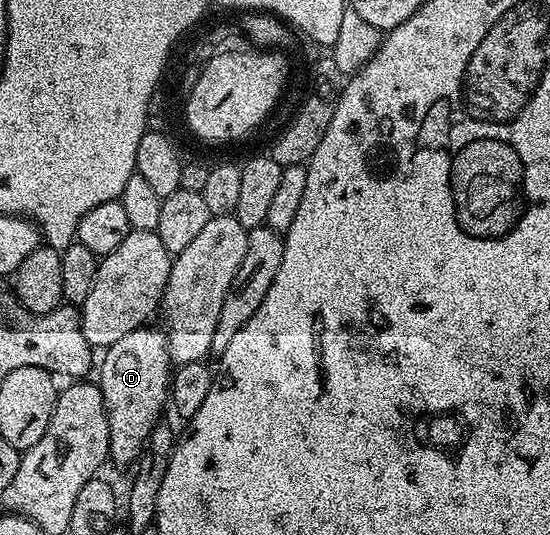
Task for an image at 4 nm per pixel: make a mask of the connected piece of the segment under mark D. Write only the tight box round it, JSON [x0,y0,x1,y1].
[98,326,174,465]

